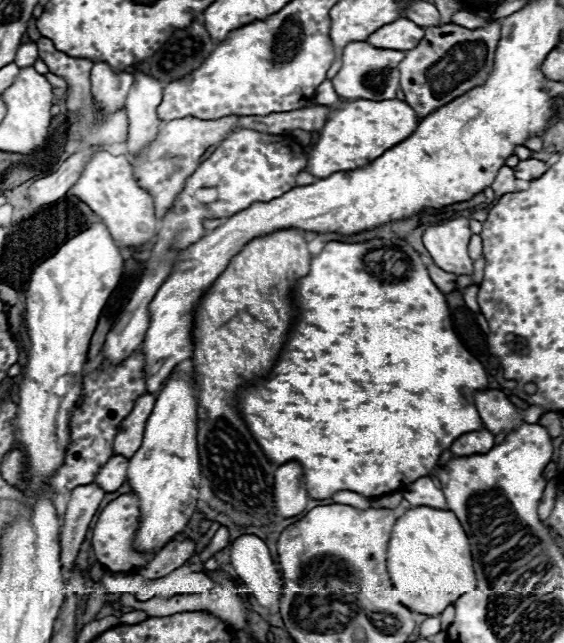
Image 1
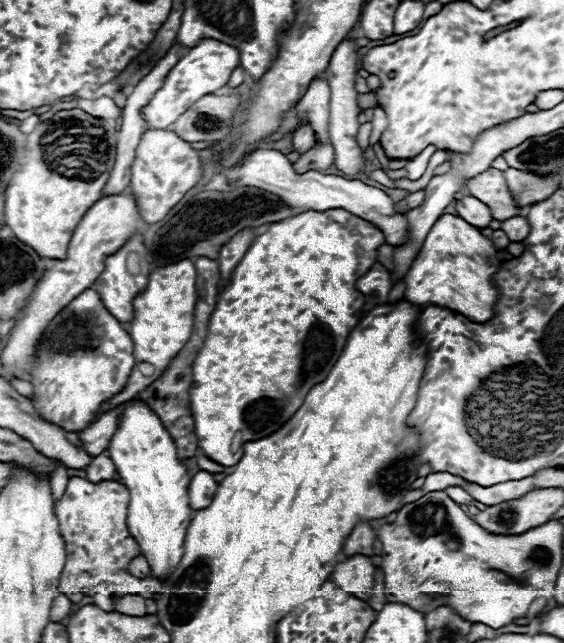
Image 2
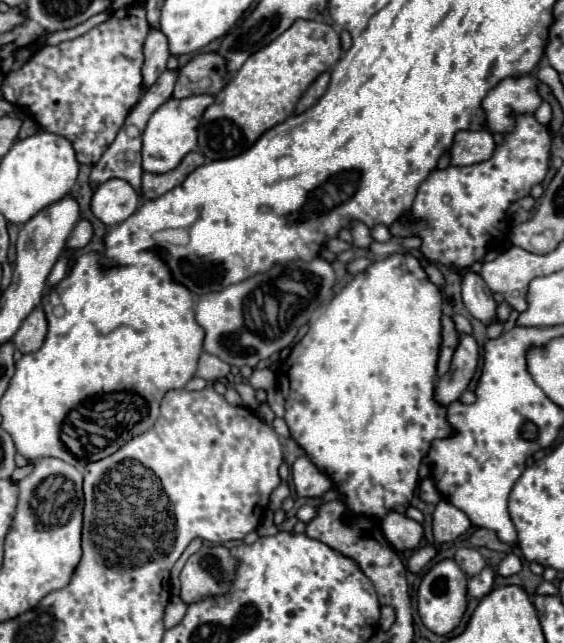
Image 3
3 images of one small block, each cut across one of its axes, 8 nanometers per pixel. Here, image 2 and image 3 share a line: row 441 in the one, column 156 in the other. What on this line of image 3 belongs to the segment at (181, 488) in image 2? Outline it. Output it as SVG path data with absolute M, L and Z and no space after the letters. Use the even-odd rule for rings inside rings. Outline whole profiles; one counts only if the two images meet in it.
M198 94L198 96L188 96L182 100L170 98L164 102L148 120L148 126L142 134L142 168L152 174L164 174L174 170L180 160L196 150L196 136L198 136L198 122L202 118L202 112L214 102L214 96L210 94Z

